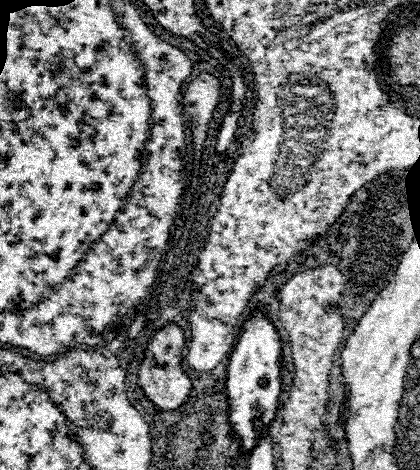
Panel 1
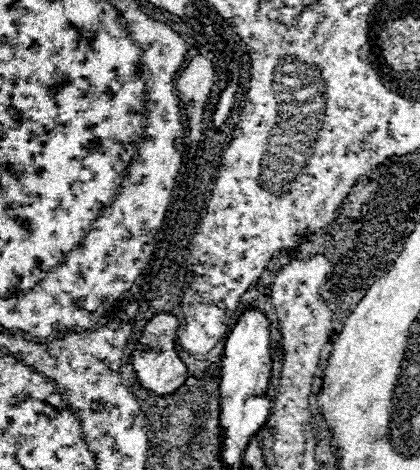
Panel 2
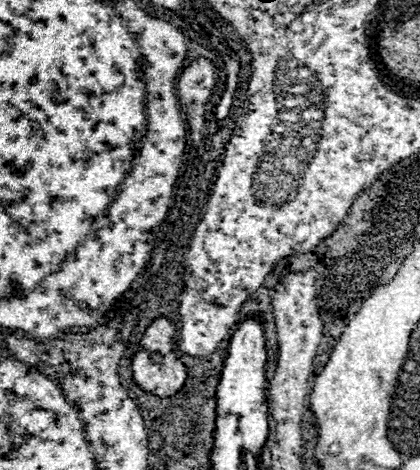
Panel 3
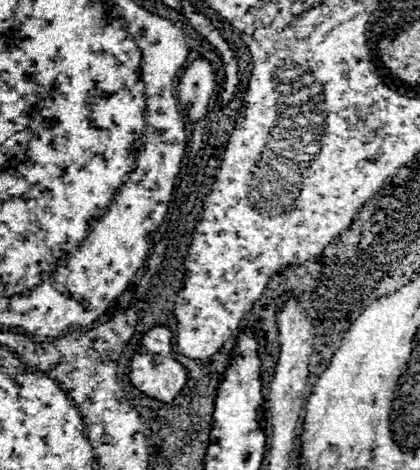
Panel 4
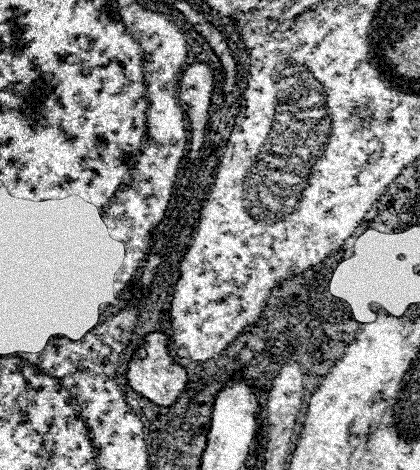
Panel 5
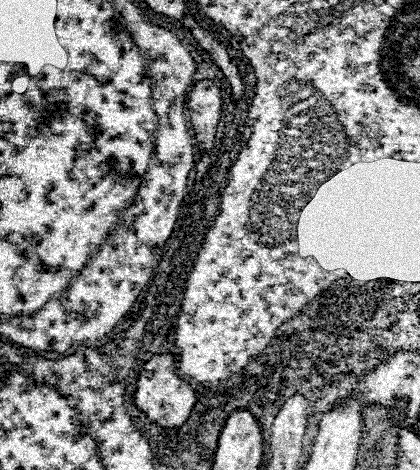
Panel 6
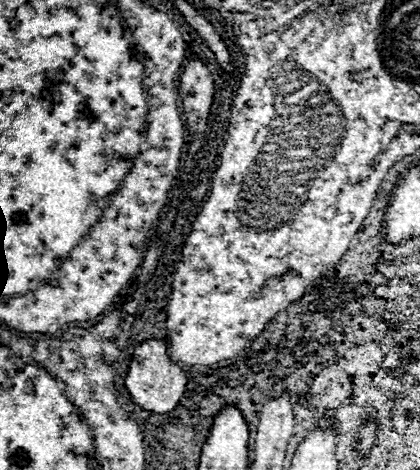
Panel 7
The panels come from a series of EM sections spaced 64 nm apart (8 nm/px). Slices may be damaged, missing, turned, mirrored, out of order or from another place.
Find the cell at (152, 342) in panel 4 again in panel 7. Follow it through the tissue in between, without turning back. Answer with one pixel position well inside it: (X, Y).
(154, 382)

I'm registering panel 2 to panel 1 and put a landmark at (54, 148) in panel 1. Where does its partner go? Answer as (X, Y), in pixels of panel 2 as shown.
(49, 131)

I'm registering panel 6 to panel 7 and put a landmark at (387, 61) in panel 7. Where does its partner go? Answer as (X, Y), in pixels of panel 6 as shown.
(395, 79)

